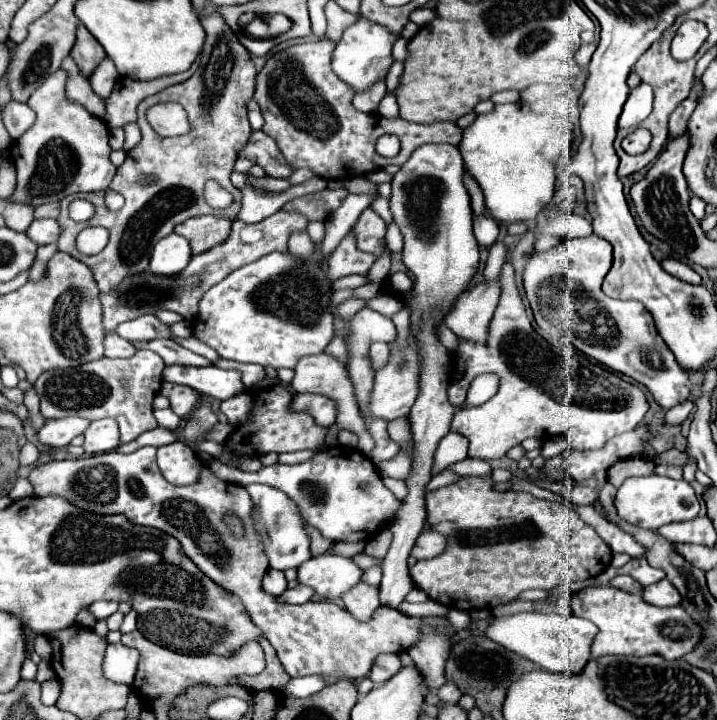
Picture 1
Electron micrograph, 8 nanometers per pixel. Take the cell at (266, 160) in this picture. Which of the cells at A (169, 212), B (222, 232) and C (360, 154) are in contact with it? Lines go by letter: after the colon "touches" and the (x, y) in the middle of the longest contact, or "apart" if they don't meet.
A: touches (244, 145)
B: apart
C: touches (278, 148)

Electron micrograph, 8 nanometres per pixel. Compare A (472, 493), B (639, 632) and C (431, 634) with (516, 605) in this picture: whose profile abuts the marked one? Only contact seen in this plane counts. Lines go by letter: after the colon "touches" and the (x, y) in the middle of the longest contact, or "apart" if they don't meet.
A: touches (505, 602)
B: touches (585, 619)
C: apart

